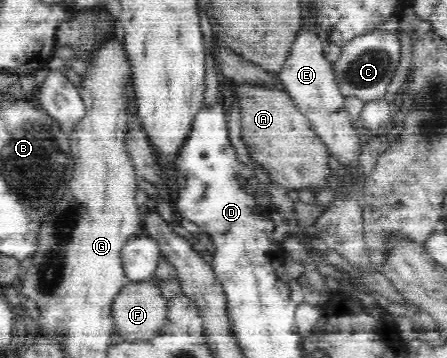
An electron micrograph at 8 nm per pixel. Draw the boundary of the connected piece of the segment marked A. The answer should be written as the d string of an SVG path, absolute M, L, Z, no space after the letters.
M228 82L226 93L237 92L241 103L241 131L247 153L262 163L269 177L282 188L301 193L318 189L327 190L324 185L332 179L332 169L328 165L332 155L330 148L322 142L308 118L299 110L291 95L284 90L256 85L236 85Z

